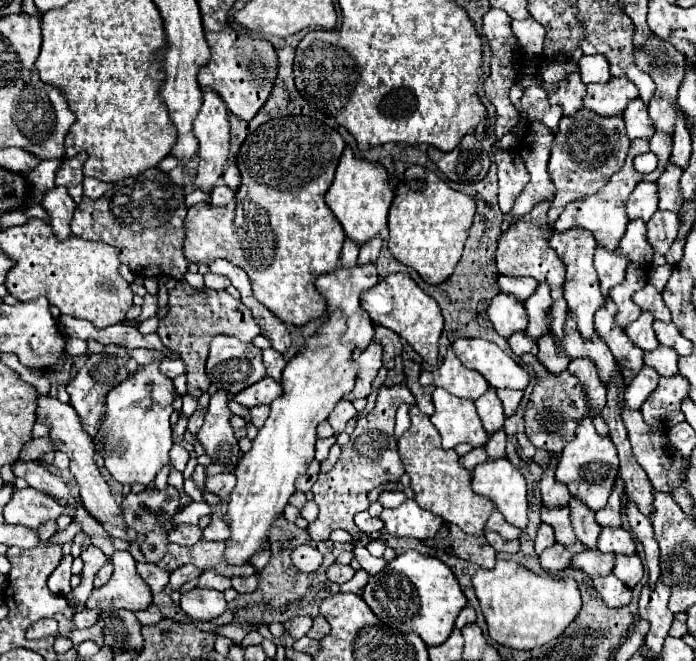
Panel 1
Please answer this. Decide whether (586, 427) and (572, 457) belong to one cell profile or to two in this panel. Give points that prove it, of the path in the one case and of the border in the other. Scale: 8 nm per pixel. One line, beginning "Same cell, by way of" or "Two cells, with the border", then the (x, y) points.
Same cell, by way of (578, 445)

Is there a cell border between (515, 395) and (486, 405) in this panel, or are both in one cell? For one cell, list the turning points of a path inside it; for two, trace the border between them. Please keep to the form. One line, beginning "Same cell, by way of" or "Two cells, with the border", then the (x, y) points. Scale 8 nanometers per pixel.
Two cells, with the border (496, 389), (496, 395), (501, 399), (506, 417)

